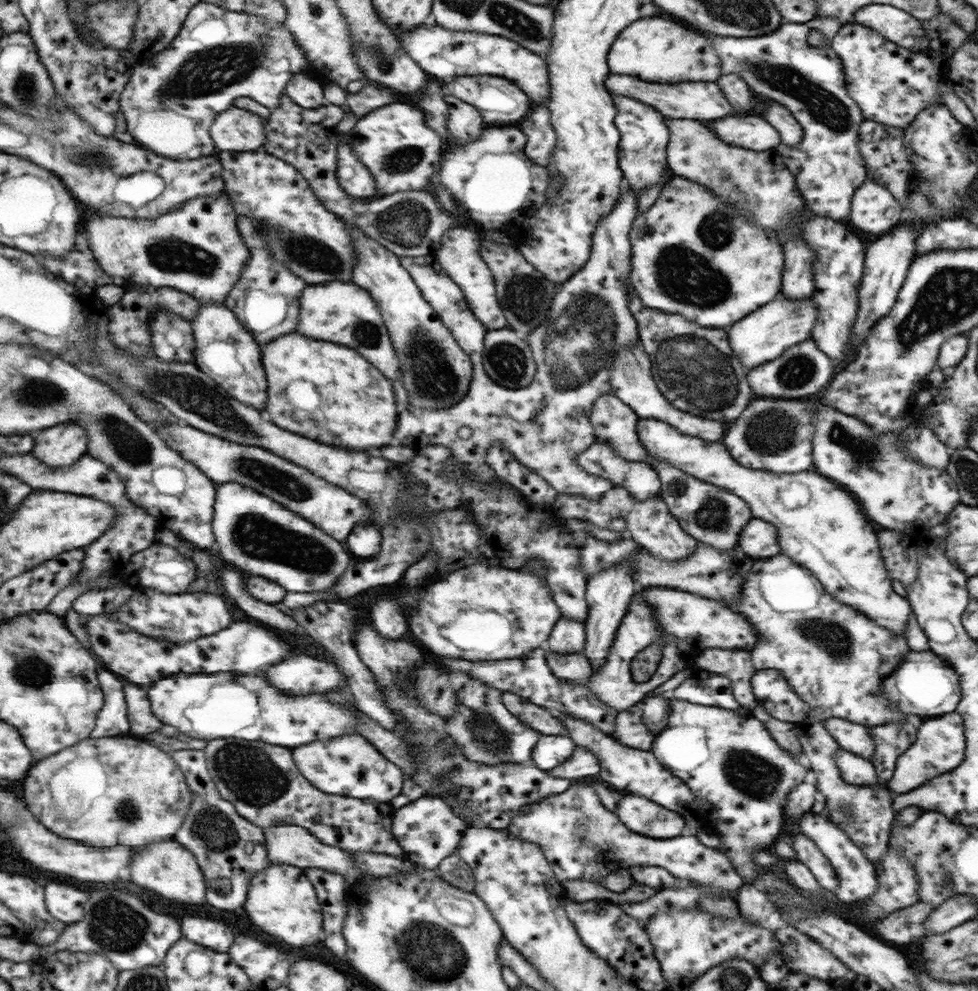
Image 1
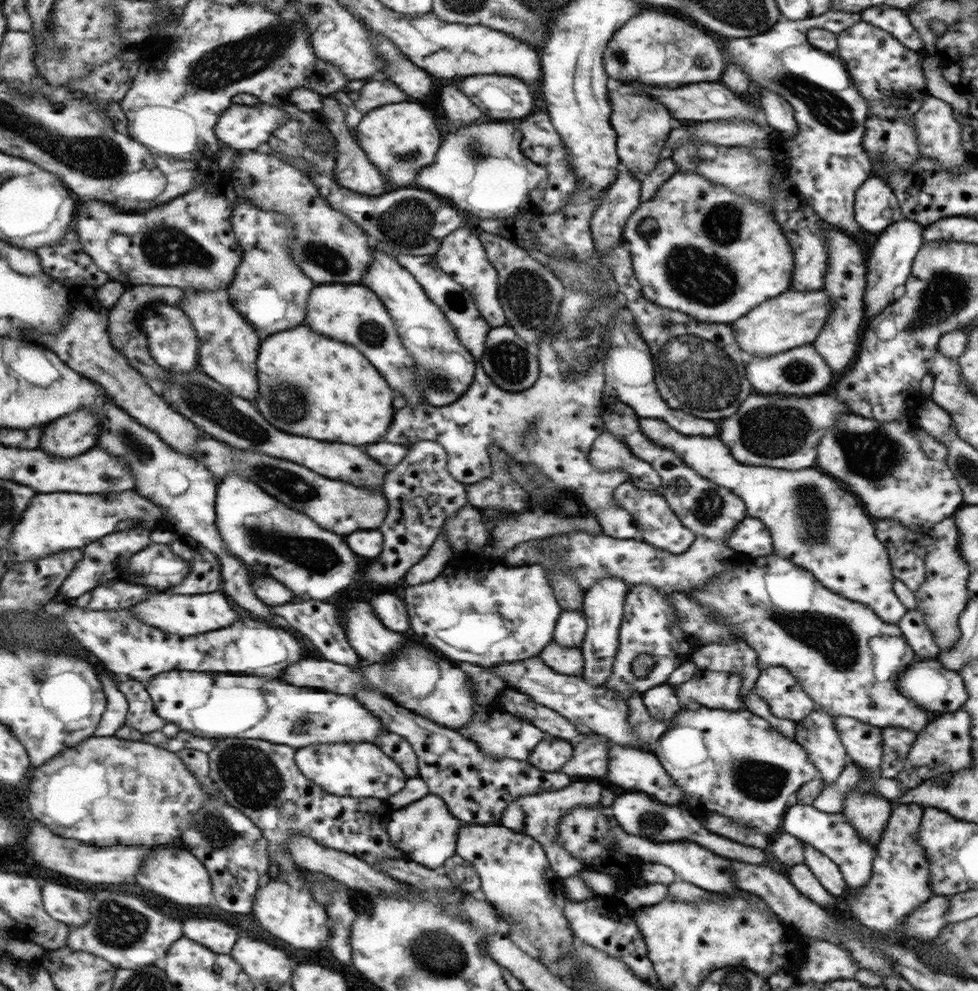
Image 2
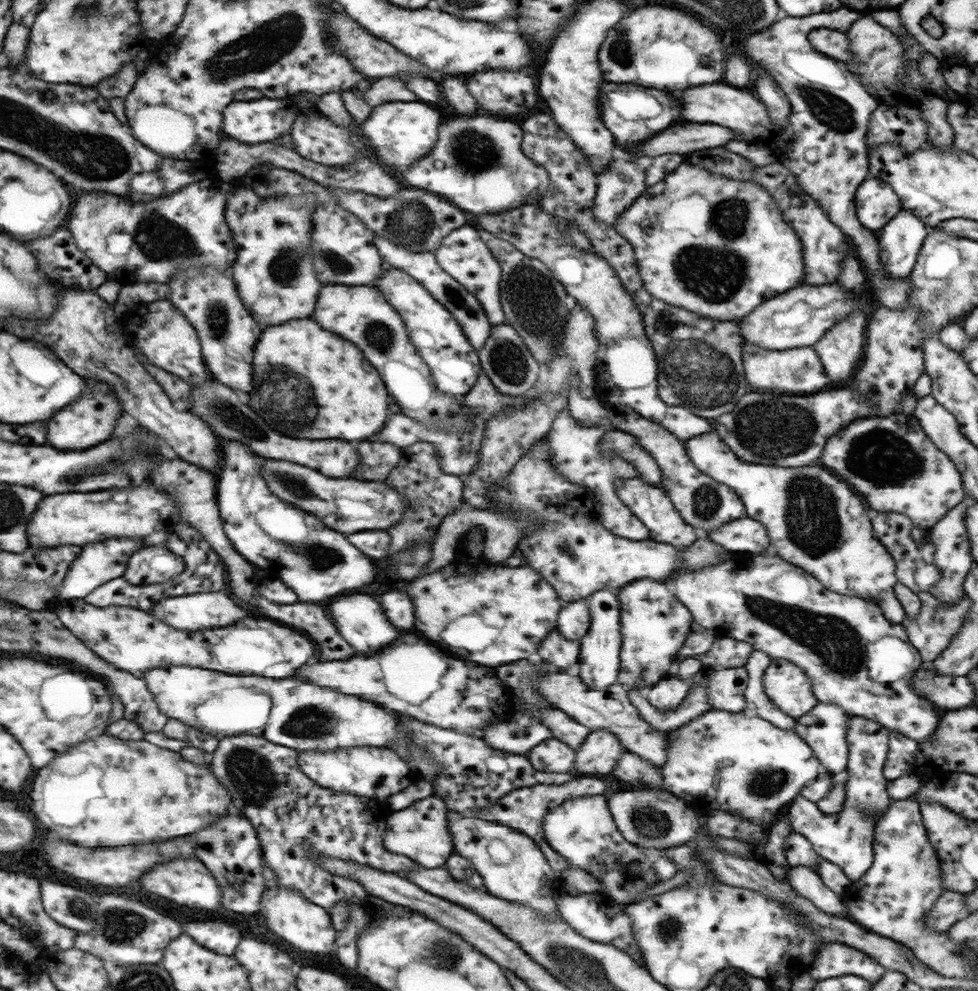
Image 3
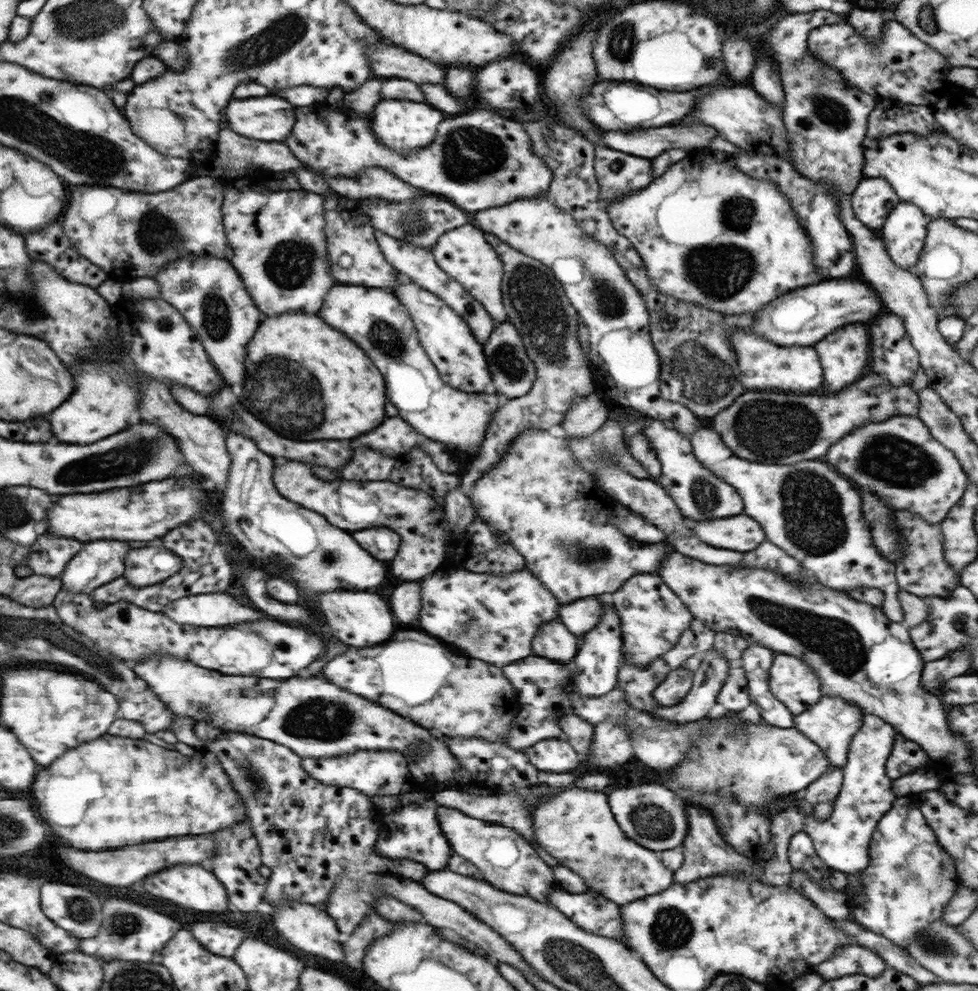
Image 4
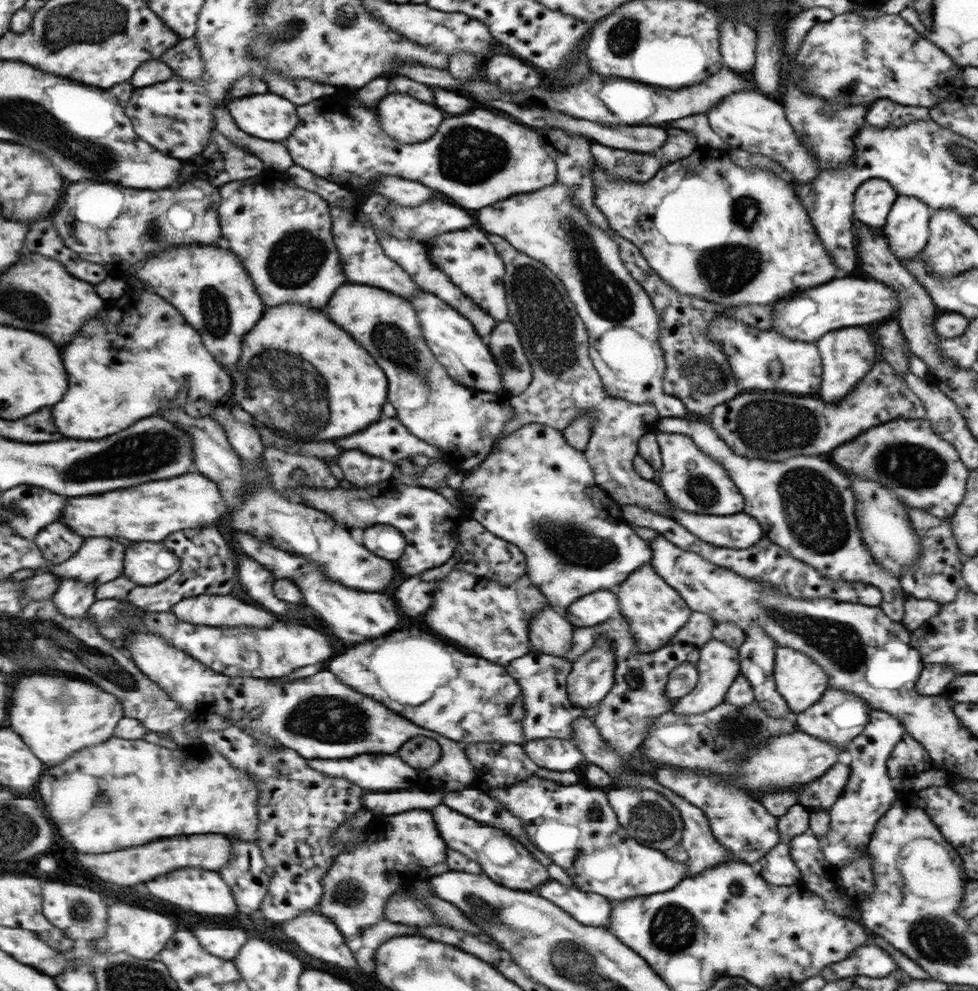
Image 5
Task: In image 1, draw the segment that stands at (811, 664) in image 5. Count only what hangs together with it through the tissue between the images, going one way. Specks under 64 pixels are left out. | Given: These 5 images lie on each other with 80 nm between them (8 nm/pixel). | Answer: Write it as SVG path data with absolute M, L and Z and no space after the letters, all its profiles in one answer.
M756 670L750 687L765 712L777 720L799 724L808 715L808 704L792 691L778 670Z

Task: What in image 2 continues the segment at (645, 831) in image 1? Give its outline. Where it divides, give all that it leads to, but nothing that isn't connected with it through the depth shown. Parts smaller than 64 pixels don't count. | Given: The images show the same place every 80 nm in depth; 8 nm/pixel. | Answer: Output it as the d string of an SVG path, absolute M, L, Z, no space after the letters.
M629 791L629 794L616 795L613 803L609 805L607 812L615 822L619 824L619 827L621 827L621 830L623 830L625 834L629 836L639 836L639 838L645 838L645 840L649 840L649 842L661 844L661 842L687 840L687 842L693 842L693 844L710 850L720 857L746 862L747 864L763 865L767 859L769 859L767 854L759 850L759 848L744 846L728 840L723 836L708 832L701 826L700 820L695 819L688 809L679 809L679 807L657 803L657 801L647 793Z

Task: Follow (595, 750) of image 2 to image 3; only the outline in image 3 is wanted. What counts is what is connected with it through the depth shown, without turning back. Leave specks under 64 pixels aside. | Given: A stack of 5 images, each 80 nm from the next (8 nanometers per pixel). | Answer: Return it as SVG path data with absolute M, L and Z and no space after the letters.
M606 730L590 731L583 744L577 748L577 766L573 770L579 774L605 778L625 751L615 733Z

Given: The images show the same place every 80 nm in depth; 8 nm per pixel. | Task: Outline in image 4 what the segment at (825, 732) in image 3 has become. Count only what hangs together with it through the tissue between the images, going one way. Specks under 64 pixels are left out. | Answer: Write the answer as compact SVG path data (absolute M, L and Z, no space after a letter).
M822 696L819 702L812 704L807 711L794 715L792 727L804 733L820 748L821 752L824 752L829 767L842 768L847 762L852 736L860 728L863 717L864 715L854 704L836 696Z

